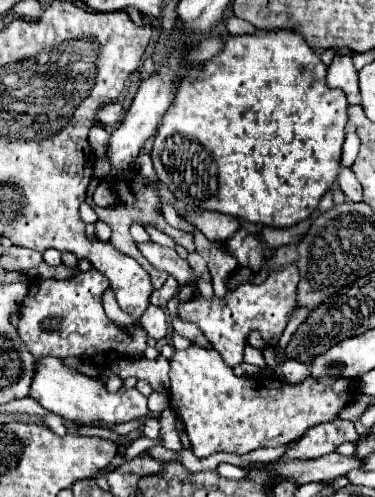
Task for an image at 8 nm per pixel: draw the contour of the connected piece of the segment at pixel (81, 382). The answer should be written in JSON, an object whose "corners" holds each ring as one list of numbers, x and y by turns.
{"corners":[[56,357,38,359,38,371,36,371,36,377,30,387,30,397,36,399,46,411,56,413,58,417,62,417,76,429,80,429,84,425,112,427,112,425,126,423,132,419,142,419,150,413,148,405,146,405,148,397,144,397,136,387,132,387,132,389,120,387,118,391,110,393,106,389,106,383,102,377,88,377,72,367,66,367]]}

